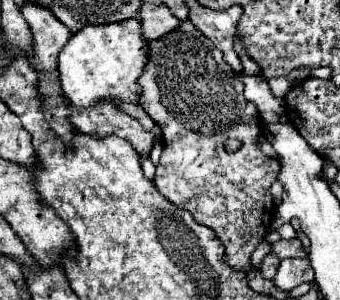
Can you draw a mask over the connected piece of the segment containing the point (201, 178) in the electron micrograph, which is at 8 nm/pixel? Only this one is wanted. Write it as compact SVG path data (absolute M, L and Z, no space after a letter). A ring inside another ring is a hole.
M182 20L178 28L166 36L148 42L148 62L144 66L140 82L140 102L148 116L162 126L162 158L156 166L154 184L172 204L186 208L198 224L204 224L216 232L226 248L226 262L236 270L248 270L250 254L264 238L270 228L274 202L268 194L268 188L276 180L276 162L266 158L258 146L260 118L256 104L248 102L242 94L244 84L234 78L230 64L224 60L222 52L206 38L190 20ZM236 138L242 142L242 148L236 152L226 150L226 140Z

